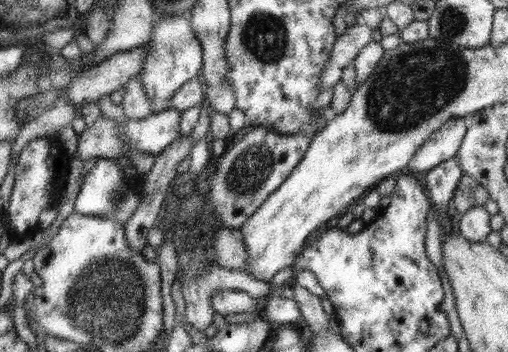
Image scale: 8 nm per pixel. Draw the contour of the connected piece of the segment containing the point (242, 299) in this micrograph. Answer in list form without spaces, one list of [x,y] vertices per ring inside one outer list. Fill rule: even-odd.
[[[239,290],[214,291],[211,296],[211,303],[215,312],[228,316],[228,314],[242,314],[251,310],[256,311],[258,318],[262,317],[262,301],[252,298],[247,292]]]

